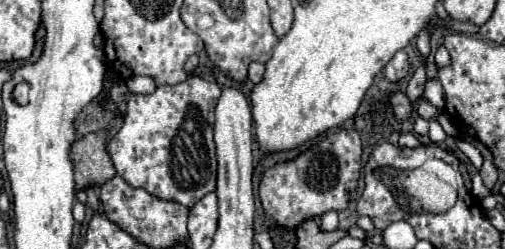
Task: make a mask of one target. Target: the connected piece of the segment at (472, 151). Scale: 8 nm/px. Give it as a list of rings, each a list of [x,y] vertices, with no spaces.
[[[457,139],[457,147],[471,159],[471,163],[473,163],[477,169],[481,169],[481,163],[483,163],[481,153],[479,153],[471,143],[467,143],[467,141],[463,141],[463,139]]]

